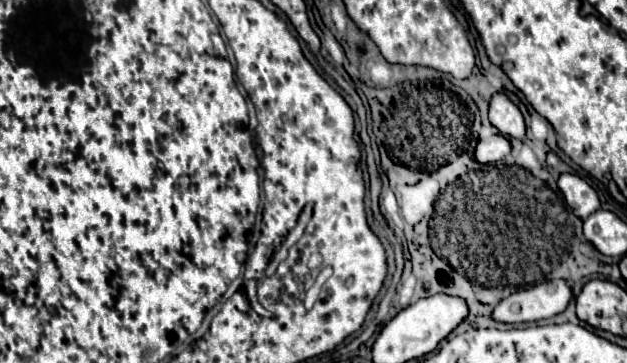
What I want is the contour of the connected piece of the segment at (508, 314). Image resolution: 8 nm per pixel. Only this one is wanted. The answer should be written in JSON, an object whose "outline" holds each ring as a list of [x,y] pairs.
{"outline":[[[565,279],[545,281],[531,289],[521,289],[507,299],[503,299],[495,311],[493,319],[503,323],[527,323],[555,317],[563,313],[569,305],[573,293]]]}

